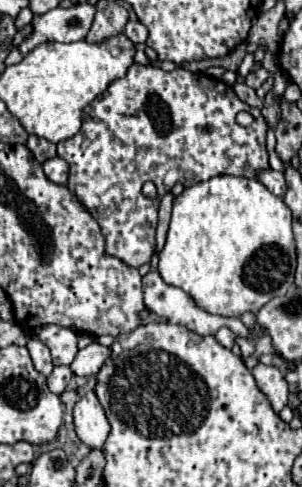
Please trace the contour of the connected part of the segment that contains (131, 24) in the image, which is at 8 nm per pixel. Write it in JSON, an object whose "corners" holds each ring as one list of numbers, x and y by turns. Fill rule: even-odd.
{"corners":[[128,21,124,28,124,34,134,44,145,43,148,38,148,30,140,21]]}

